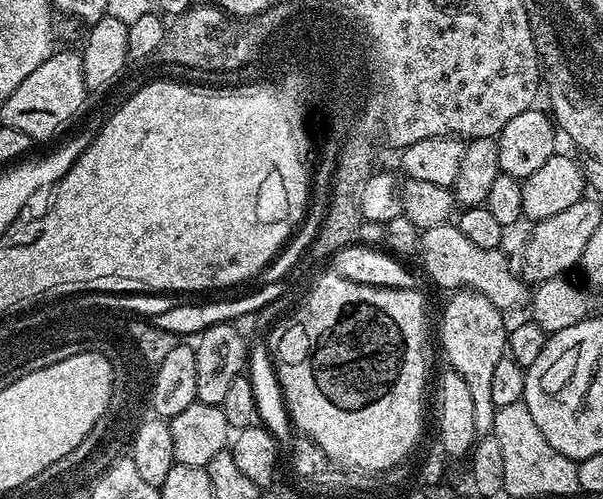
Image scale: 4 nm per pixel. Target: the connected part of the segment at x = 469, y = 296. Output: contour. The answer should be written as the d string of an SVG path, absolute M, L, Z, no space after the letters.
M472 289L451 292L442 309L442 349L446 352L449 368L455 369L468 383L472 394L472 419L478 435L486 435L494 427L494 404L492 403L492 371L502 357L507 356L506 335L508 324L503 310L498 309L484 295Z

